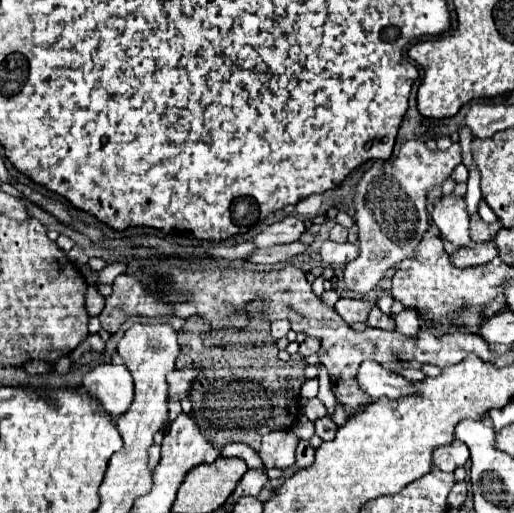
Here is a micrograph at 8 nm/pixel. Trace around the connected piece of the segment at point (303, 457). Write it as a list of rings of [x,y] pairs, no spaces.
[[[299,440],[297,452],[295,452],[295,464],[297,464],[299,468],[311,466],[311,464],[313,464],[313,454],[315,454],[315,450],[309,446],[309,442],[307,442],[307,440]]]

